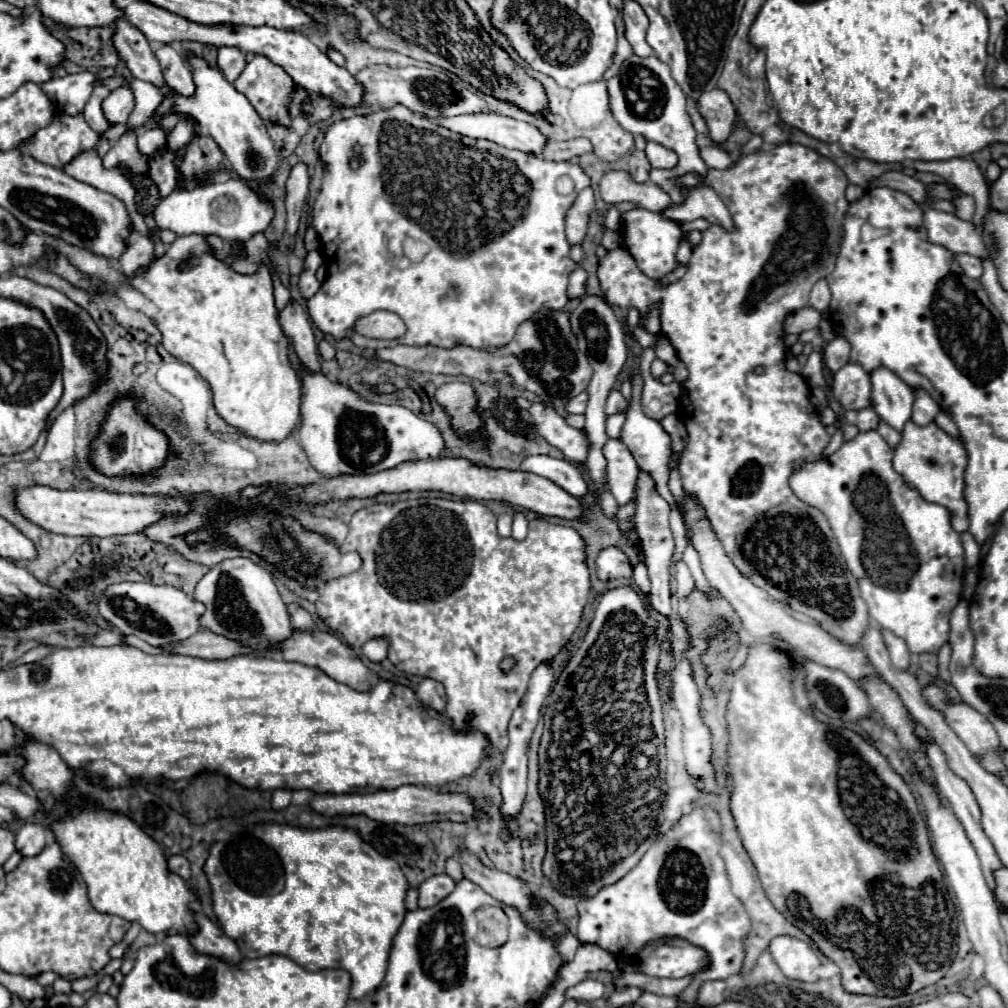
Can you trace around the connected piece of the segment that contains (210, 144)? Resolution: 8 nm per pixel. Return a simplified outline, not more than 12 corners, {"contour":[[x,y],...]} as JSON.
{"contour":[[194,136],[174,158],[178,188],[192,190],[204,176],[226,170],[226,158],[210,136]]}

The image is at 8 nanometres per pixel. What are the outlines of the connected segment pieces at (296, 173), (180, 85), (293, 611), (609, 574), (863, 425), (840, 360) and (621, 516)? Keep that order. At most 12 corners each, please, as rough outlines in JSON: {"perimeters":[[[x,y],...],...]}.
{"perimeters":[[[292,166],[286,180],[286,234],[296,234],[308,194],[308,166]],[[170,44],[156,52],[164,82],[190,96],[194,82],[188,64]],[[288,606],[298,632],[314,632],[316,624],[304,608]],[[616,546],[596,558],[600,580],[632,578],[630,558]],[[872,408],[844,412],[858,430],[876,430],[880,418]],[[836,336],[824,348],[824,362],[830,372],[850,360],[850,344]],[[634,502],[618,510],[620,528],[628,534],[634,520]]]}

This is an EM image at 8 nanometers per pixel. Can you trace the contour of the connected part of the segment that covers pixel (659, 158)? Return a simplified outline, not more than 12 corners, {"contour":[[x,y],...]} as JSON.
{"contour":[[646,142],[652,168],[674,168],[678,156],[656,142]]}

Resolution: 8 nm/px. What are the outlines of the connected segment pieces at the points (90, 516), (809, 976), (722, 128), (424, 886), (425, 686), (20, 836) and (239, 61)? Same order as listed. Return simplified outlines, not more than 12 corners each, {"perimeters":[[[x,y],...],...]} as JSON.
{"perimeters":[[[18,488],[14,506],[64,536],[136,534],[190,502]],[[776,936],[768,946],[784,976],[816,982],[820,960],[808,942]],[[720,88],[698,98],[714,142],[734,130],[736,108]],[[448,874],[420,884],[420,908],[432,908],[454,890]],[[424,678],[416,690],[424,708],[444,712],[444,686]],[[22,824],[16,832],[16,850],[38,856],[48,842],[46,828]],[[236,46],[218,50],[218,68],[234,82],[246,66],[246,52]]]}

